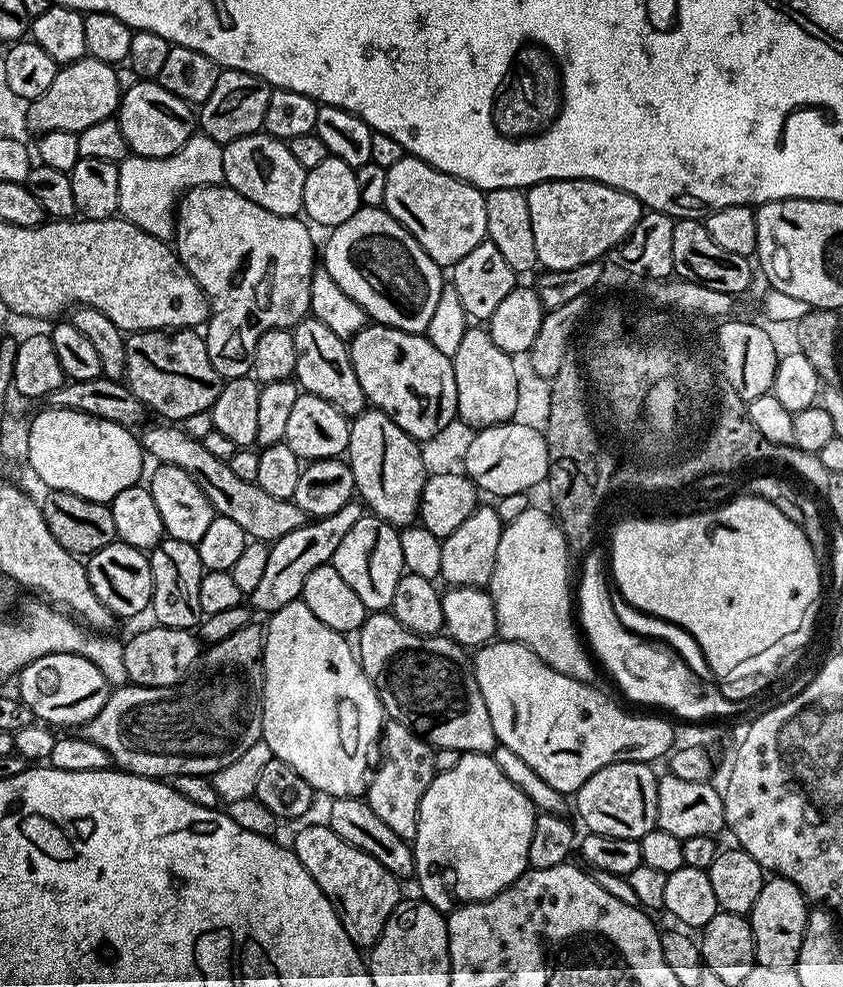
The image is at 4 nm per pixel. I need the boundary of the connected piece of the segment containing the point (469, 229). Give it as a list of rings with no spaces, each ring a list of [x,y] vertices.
[[[405,154],[402,162],[394,162],[387,170],[384,211],[420,243],[435,264],[457,264],[487,237],[485,193],[481,189],[430,166],[417,156]]]

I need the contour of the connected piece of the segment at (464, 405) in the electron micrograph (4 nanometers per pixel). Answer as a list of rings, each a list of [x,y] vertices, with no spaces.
[[[470,326],[462,336],[461,345],[452,356],[455,385],[458,389],[457,417],[473,428],[509,423],[518,406],[518,383],[512,356],[499,350],[487,329]]]

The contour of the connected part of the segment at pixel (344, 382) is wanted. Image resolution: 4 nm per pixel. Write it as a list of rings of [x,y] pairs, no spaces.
[[[314,318],[300,320],[291,329],[291,333],[294,338],[294,351],[298,353],[295,383],[305,393],[325,399],[347,418],[355,418],[365,411],[362,382],[358,382],[358,374],[354,374],[346,341],[338,338],[338,334],[334,334],[334,330],[326,326],[326,322],[318,322]]]

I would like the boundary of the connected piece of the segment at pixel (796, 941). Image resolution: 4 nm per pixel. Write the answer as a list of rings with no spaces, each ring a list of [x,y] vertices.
[[[785,876],[765,879],[750,913],[757,964],[795,969],[798,950],[802,950],[809,911],[809,901],[797,884],[790,882]]]

